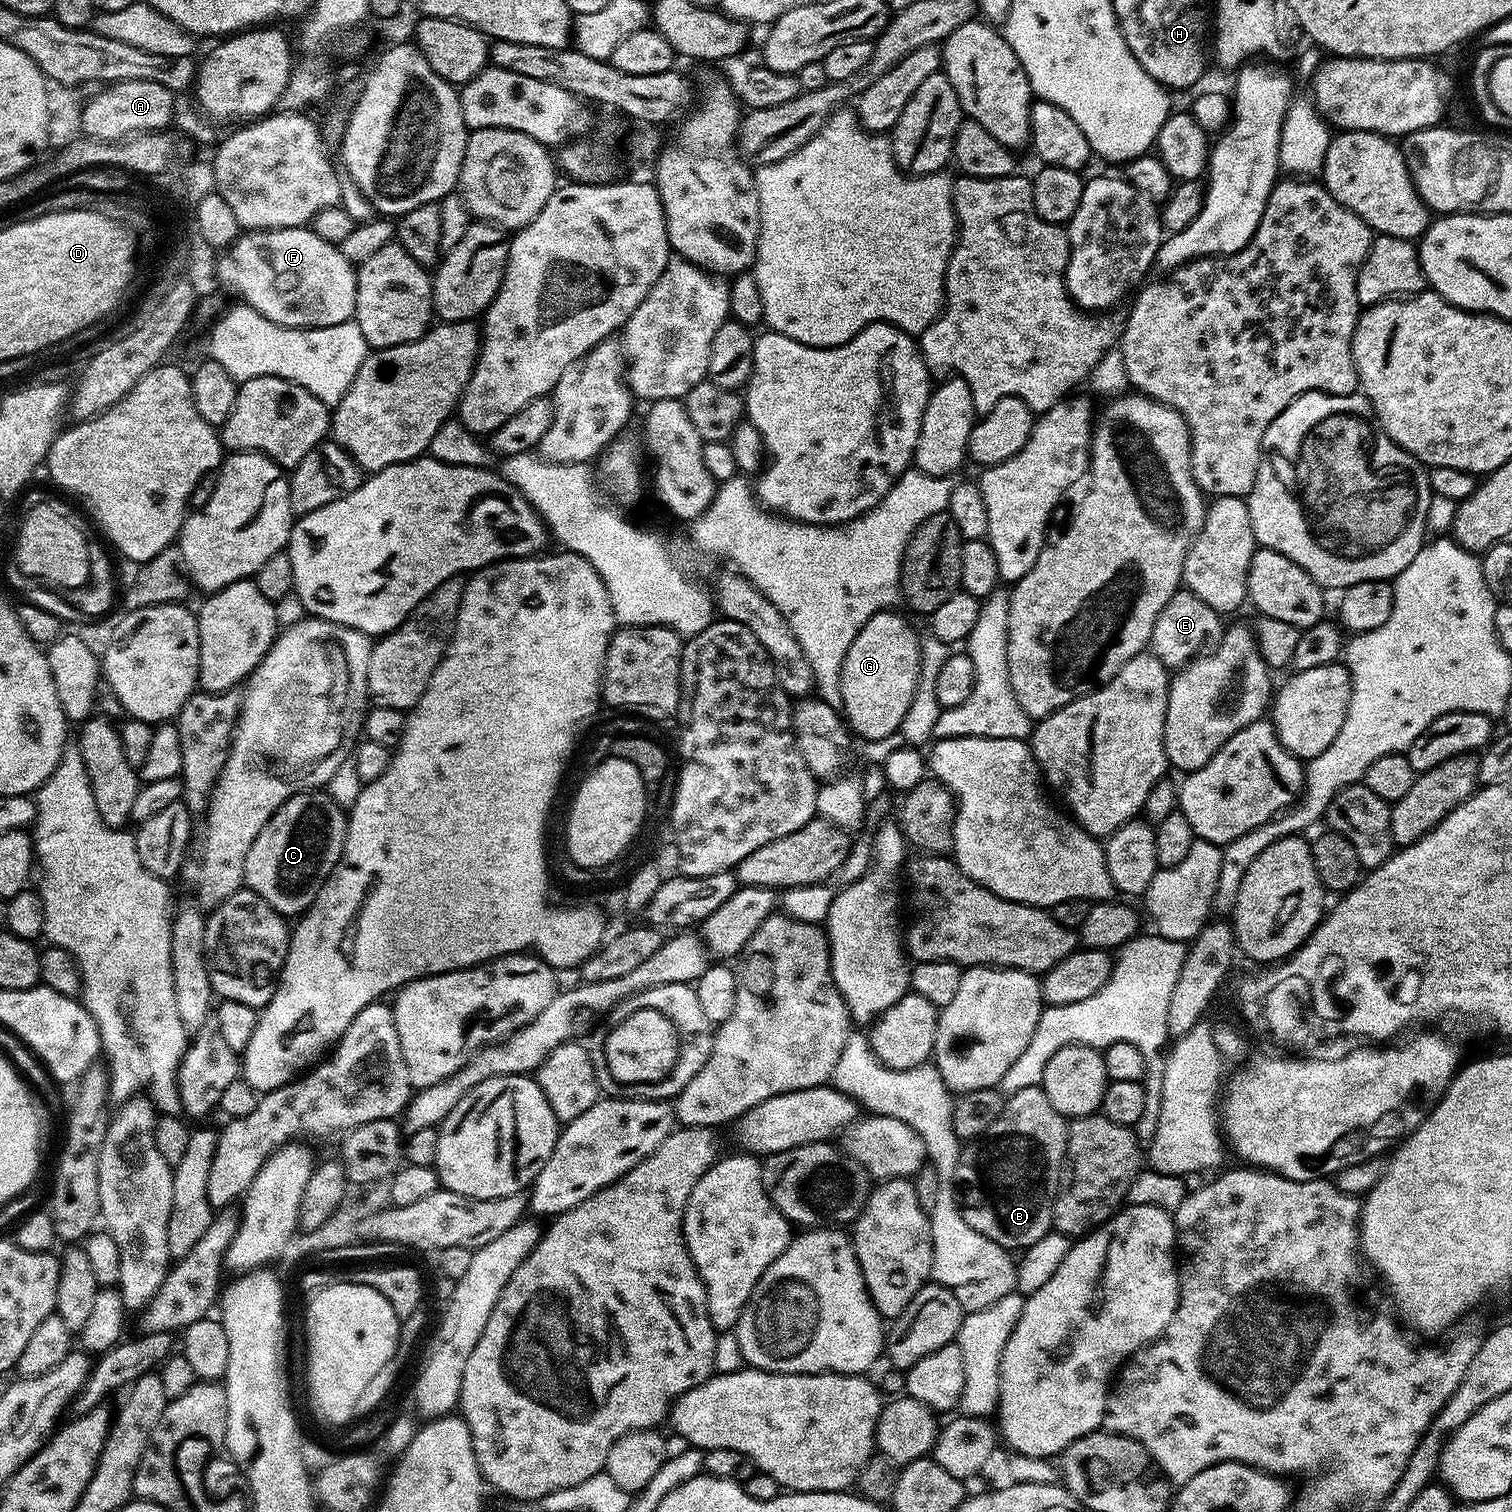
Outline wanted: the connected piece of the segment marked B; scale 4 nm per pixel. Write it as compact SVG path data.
M1043 1087L1027 1088L1007 1097L1004 1112L977 1140L963 1149L962 1163L956 1169L960 1212L978 1234L990 1238L1009 1250L1029 1248L1052 1228L1052 1207L1064 1167L1064 1151L1068 1145L1069 1121L1046 1098Z

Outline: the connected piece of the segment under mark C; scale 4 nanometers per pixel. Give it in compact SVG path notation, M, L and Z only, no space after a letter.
M309 790L294 794L284 803L262 826L258 838L250 846L250 854L244 859L244 884L257 892L268 905L285 918L296 918L307 912L314 898L318 898L318 890L326 882L326 878L339 862L340 855L346 842L348 817L345 809L330 798L327 791Z

